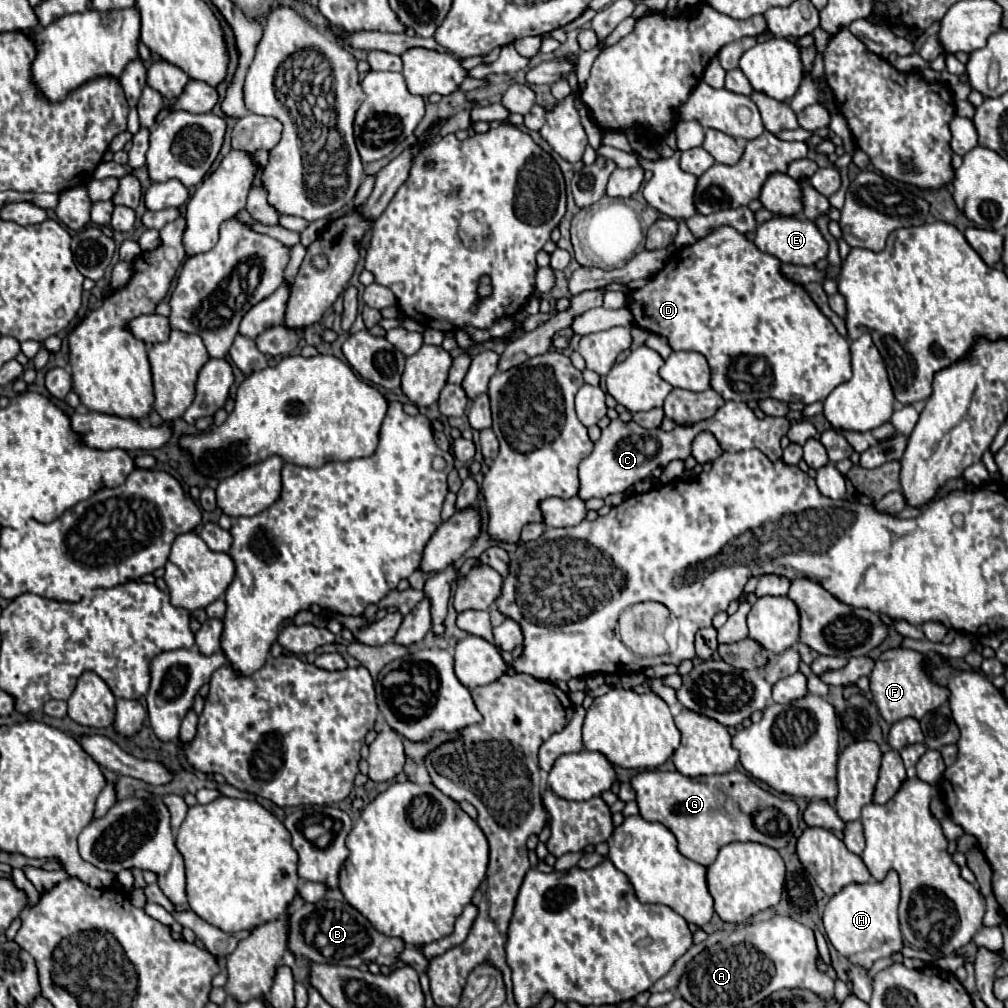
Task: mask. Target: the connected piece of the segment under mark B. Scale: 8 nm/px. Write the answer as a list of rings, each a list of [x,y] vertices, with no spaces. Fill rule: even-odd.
[[[321,899],[317,903],[297,903],[291,907],[289,915],[289,949],[309,961],[315,963],[335,963],[361,967],[363,963],[377,963],[379,967],[395,965],[399,961],[399,953],[405,949],[405,941],[387,937],[379,933],[357,909],[349,903]]]

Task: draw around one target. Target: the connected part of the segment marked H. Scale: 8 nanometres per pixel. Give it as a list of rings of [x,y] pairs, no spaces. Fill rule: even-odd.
[[[891,871],[885,881],[869,881],[865,885],[847,885],[841,893],[829,899],[823,925],[831,945],[849,959],[851,965],[859,965],[863,969],[871,969],[877,959],[887,959],[893,953],[901,953],[903,957],[929,961],[929,953],[911,949],[903,943],[903,935],[899,929],[899,877]]]

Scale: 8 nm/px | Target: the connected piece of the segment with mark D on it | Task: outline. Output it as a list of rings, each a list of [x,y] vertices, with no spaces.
[[[721,225],[675,253],[645,287],[629,293],[633,325],[665,337],[673,351],[697,351],[711,367],[711,387],[725,401],[779,399],[785,403],[825,401],[827,393],[851,379],[849,341],[821,313],[803,285],[781,273],[781,261],[763,253],[731,225]]]

